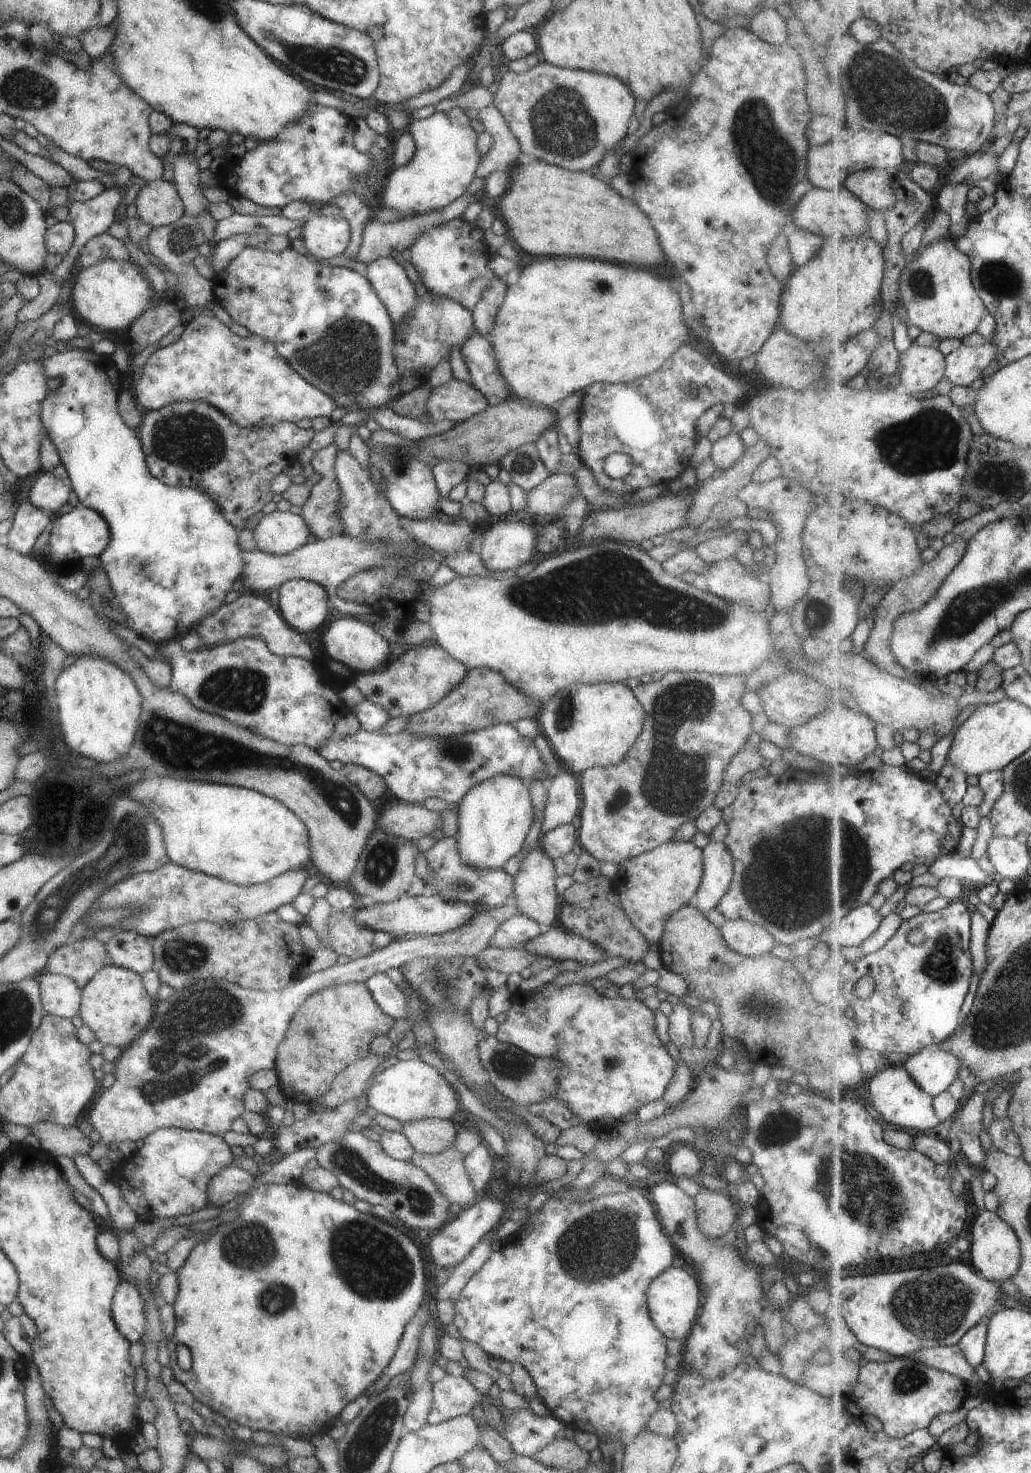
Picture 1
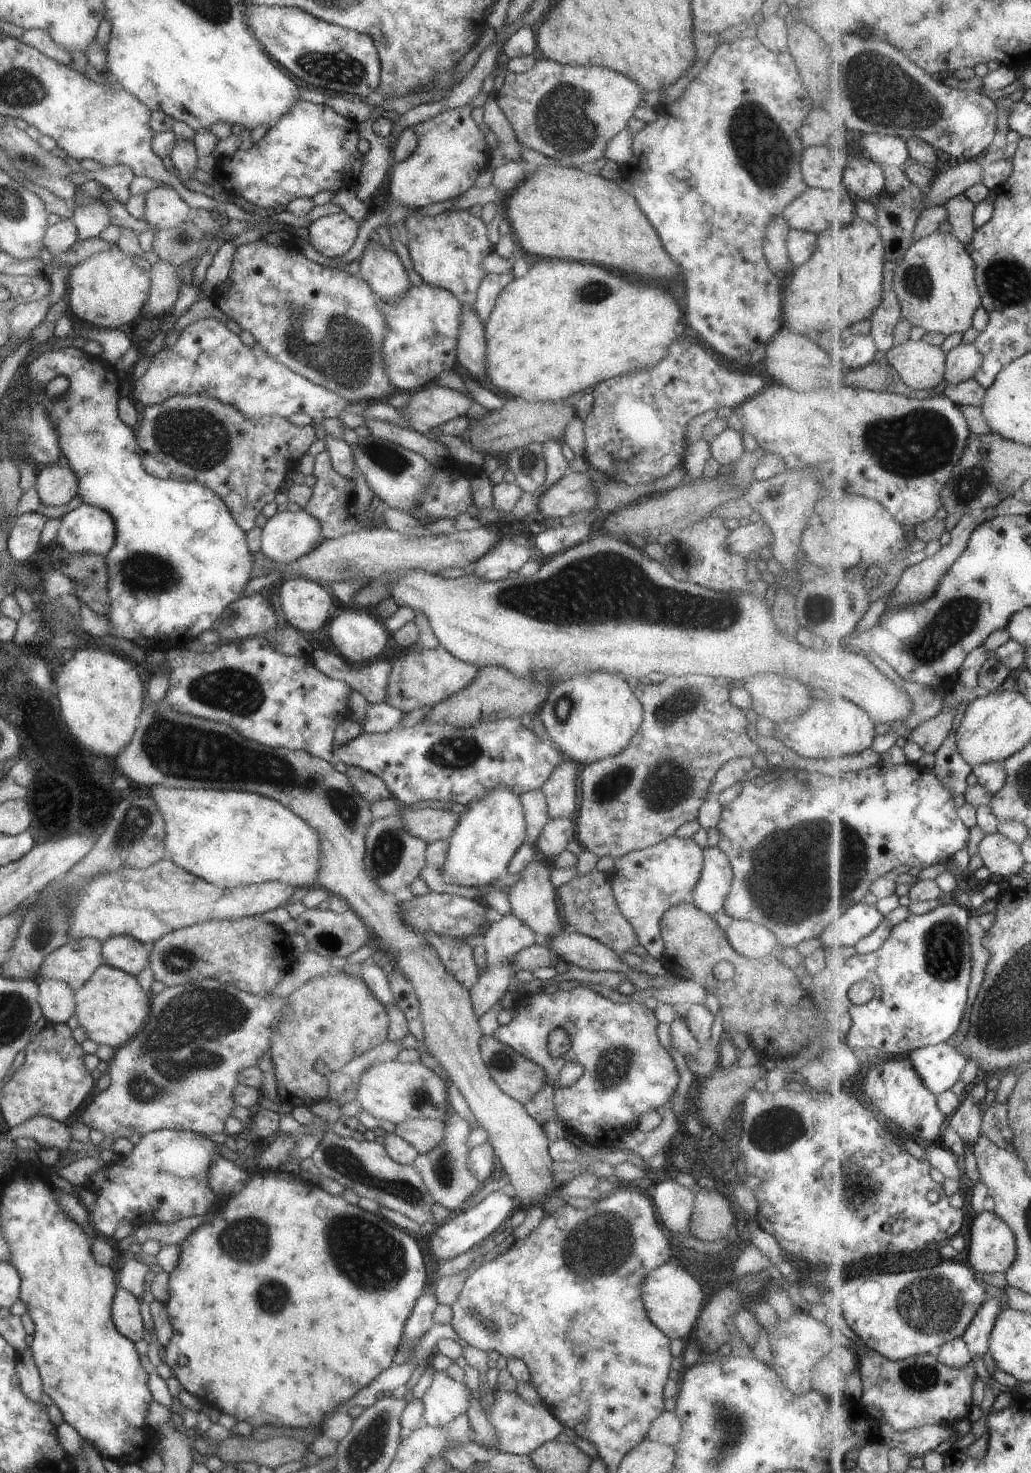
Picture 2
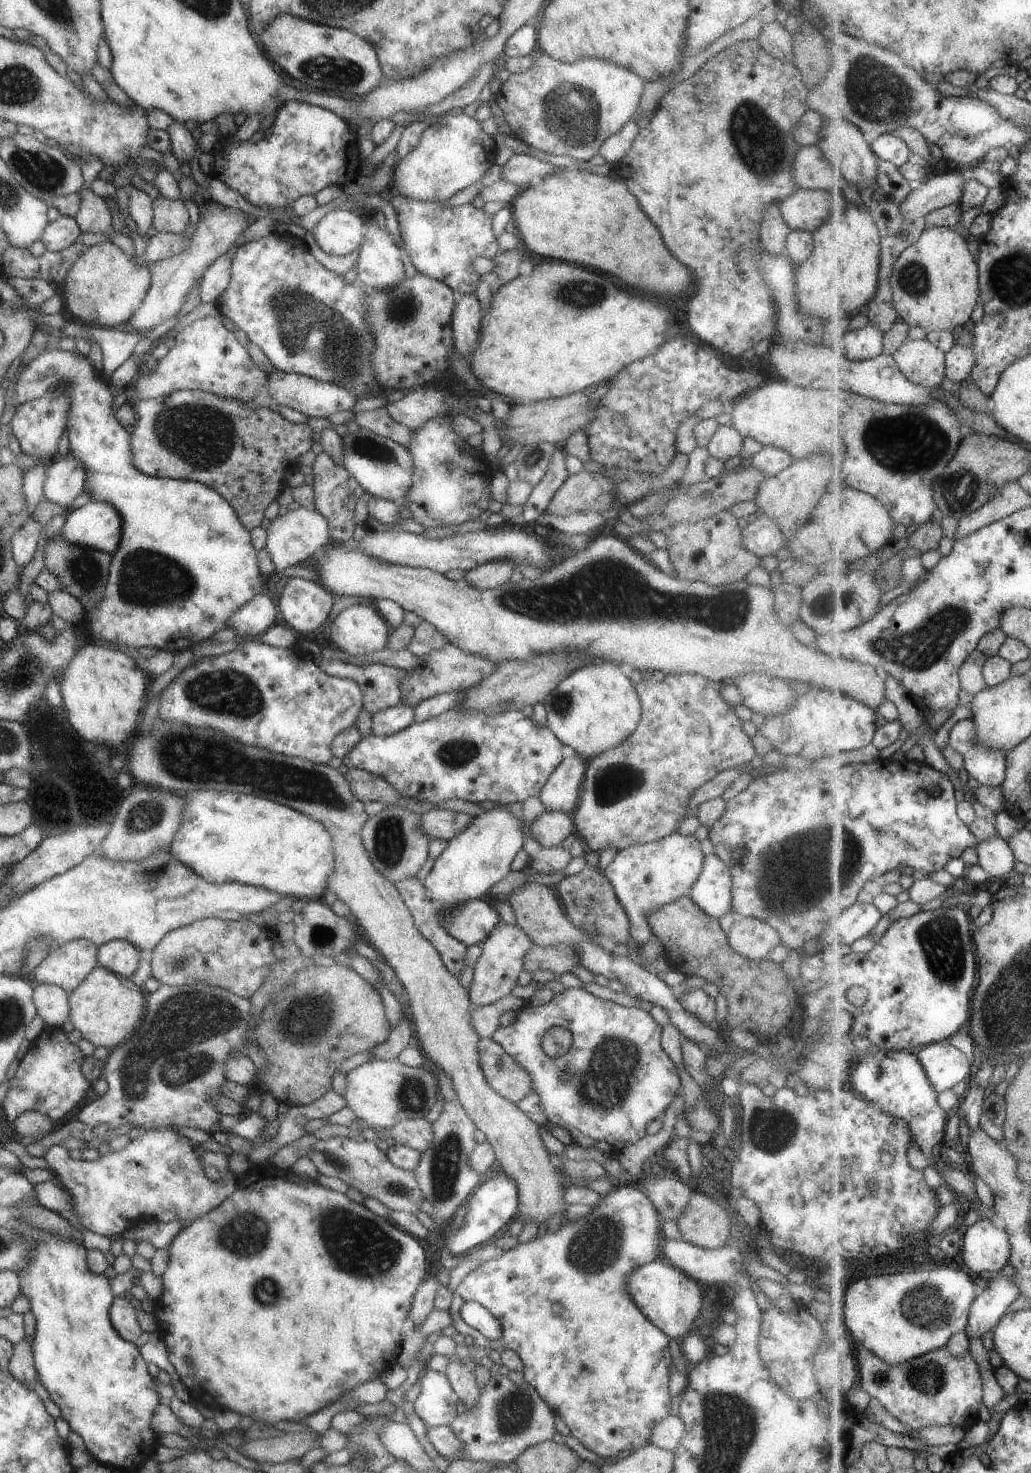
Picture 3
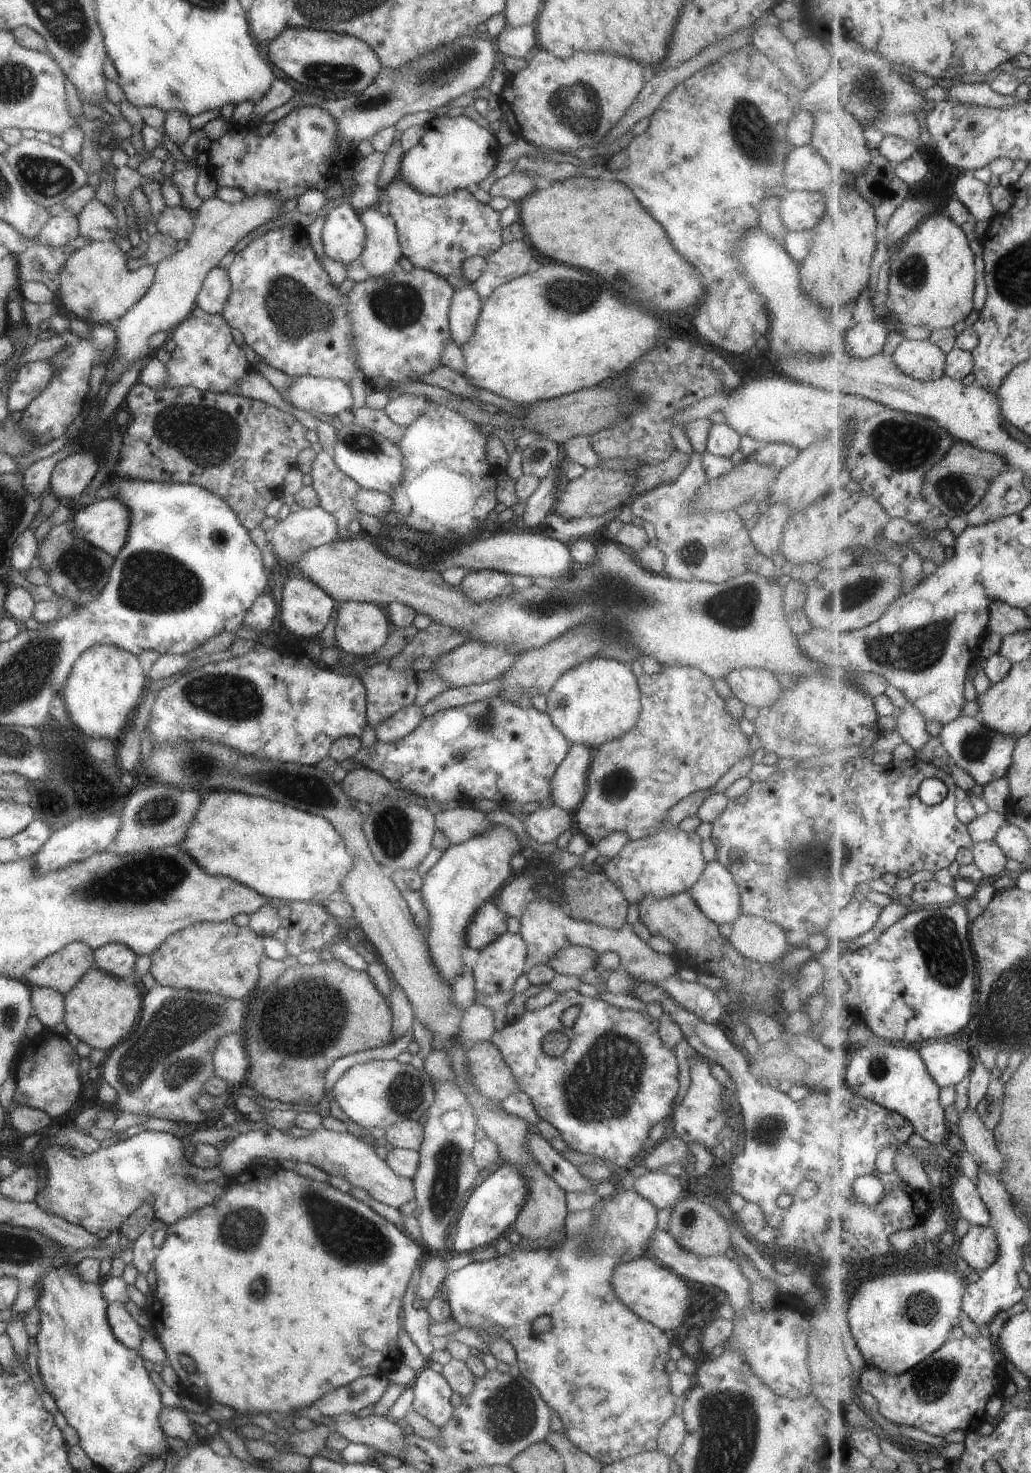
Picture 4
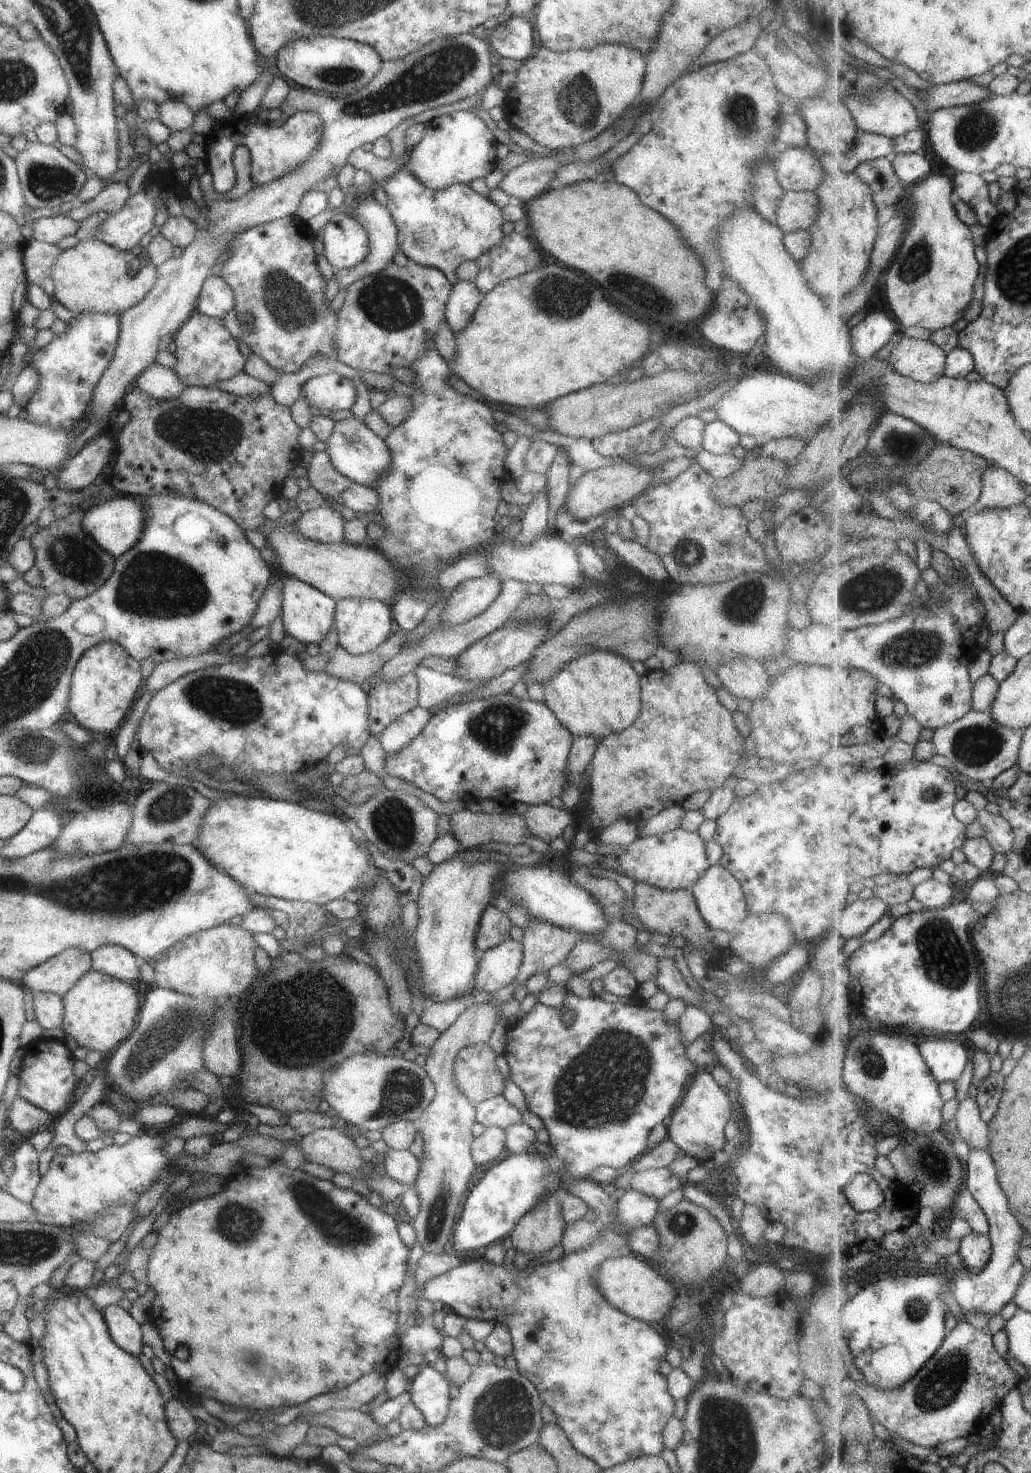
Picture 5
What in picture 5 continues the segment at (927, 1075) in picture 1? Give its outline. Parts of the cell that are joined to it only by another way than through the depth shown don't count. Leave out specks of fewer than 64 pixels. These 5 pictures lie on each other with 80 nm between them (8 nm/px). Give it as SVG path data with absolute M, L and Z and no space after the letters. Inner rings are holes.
M923 1037L918 1047L931 1072L941 1083L959 1080L967 1068L967 1062L973 1057L972 1048L963 1046L956 1037Z

